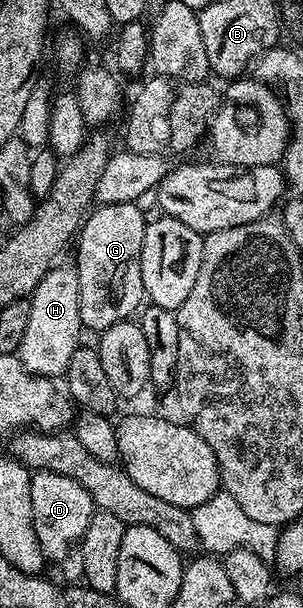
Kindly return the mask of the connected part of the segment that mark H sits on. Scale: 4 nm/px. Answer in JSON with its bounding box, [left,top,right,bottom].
[16,266,84,378]

